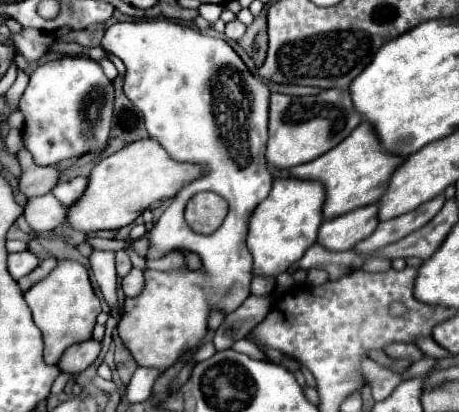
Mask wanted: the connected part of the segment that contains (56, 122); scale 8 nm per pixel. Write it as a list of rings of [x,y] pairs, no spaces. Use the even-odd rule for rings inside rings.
[[[67,55],[39,65],[19,101],[27,125],[25,143],[35,163],[53,165],[103,149],[109,139],[113,99],[113,83],[105,77],[101,63],[87,55]]]

